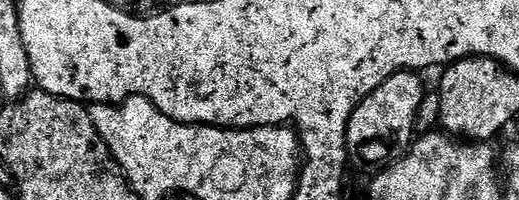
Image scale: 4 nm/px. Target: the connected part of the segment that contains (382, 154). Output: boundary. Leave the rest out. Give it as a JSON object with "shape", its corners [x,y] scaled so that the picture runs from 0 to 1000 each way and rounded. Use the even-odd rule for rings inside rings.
{"shape":[[[776,355],[755,375],[724,455],[707,475],[678,555],[678,595],[671,595],[671,675],[667,735],[676,790],[699,805],[705,825],[742,835],[761,825],[773,785],[790,760],[790,730],[802,700],[798,620],[809,555],[809,515],[821,490],[825,430],[811,405],[798,355]]]}

